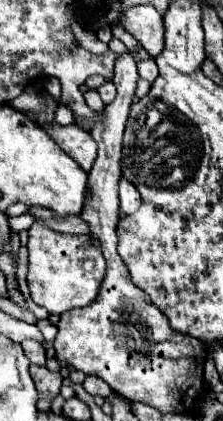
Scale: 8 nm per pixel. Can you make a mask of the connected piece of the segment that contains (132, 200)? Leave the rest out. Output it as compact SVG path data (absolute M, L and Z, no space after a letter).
M121 178L121 182L119 182L119 202L121 202L123 214L133 214L141 206L141 196L127 178Z

